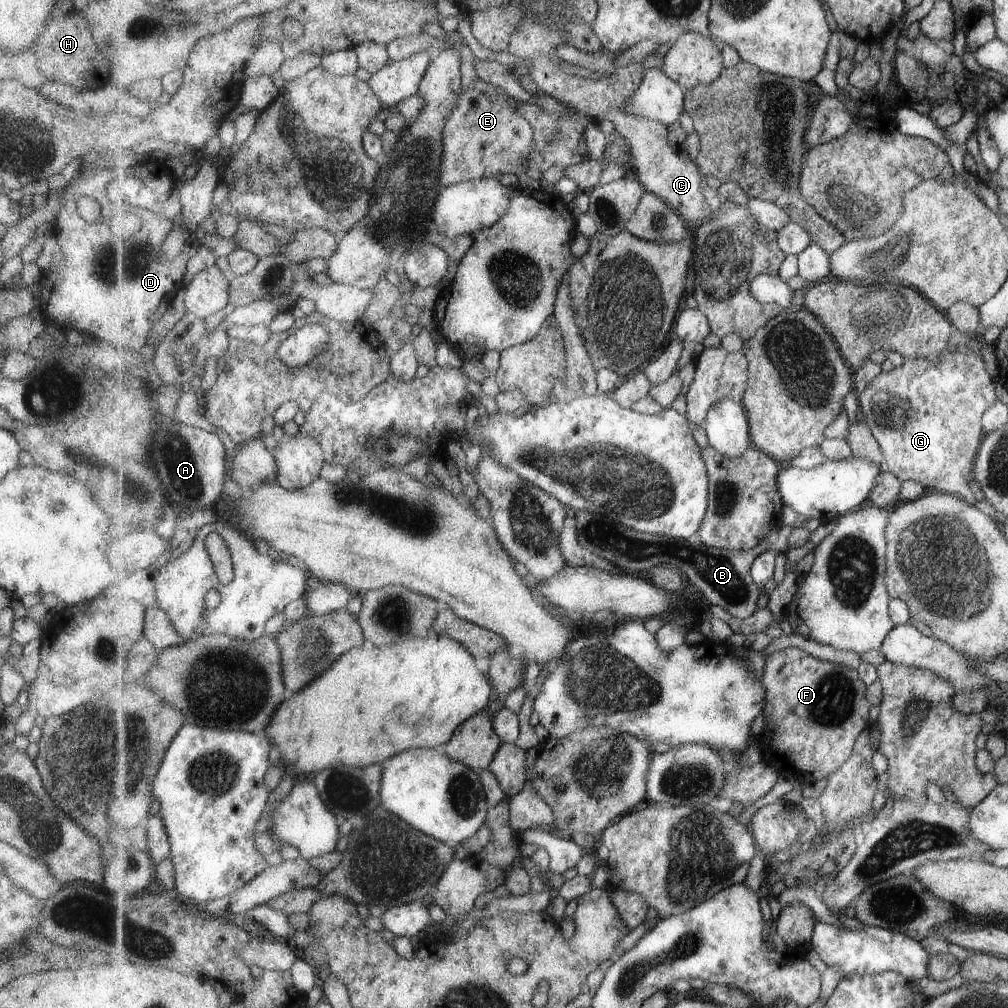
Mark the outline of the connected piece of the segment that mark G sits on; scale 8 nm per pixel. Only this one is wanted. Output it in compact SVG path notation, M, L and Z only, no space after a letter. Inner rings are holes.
M974 339L971 341L968 346L971 348L970 354L964 354L963 352L957 352L953 348L947 350L943 355L942 358L939 361L930 361L927 359L917 359L912 361L911 359L906 359L904 364L901 367L895 367L891 372L889 373L883 373L879 375L862 393L857 394L858 399L858 417L860 417L862 420L865 420L865 422L870 426L871 432L875 435L875 438L879 441L879 444L881 445L884 457L886 458L886 462L881 465L883 470L885 471L891 471L893 474L896 474L905 484L911 483L911 482L920 482L925 488L927 488L927 491L939 491L942 493L949 493L952 495L959 495L962 497L964 501L968 501L970 504L974 503L973 499L973 490L969 489L969 481L973 478L974 474L974 464L976 462L976 458L978 455L978 452L980 450L977 450L979 446L981 446L981 442L983 442L983 436L986 436L987 434L983 434L983 414L991 408L995 402L997 402L997 392L995 392L995 381L996 379L994 377L991 377L991 374L987 372L987 368L985 368L985 362L983 362L983 358L977 354L977 352L973 352L972 349L972 343L974 342Z

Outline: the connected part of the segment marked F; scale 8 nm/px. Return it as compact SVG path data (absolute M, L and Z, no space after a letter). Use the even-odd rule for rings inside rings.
M799 647L784 648L783 650L774 652L768 656L766 669L763 673L763 682L764 687L767 689L763 712L765 729L767 729L765 738L767 738L767 740L759 740L759 744L761 744L761 748L763 748L763 760L765 760L765 762L771 762L773 768L777 768L777 770L783 774L783 777L798 778L801 783L809 783L811 781L821 780L821 778L828 778L852 758L854 746L859 735L872 725L869 722L869 710L871 710L872 704L869 702L866 693L868 686L865 684L864 680L861 680L860 674L847 665L821 660Z

